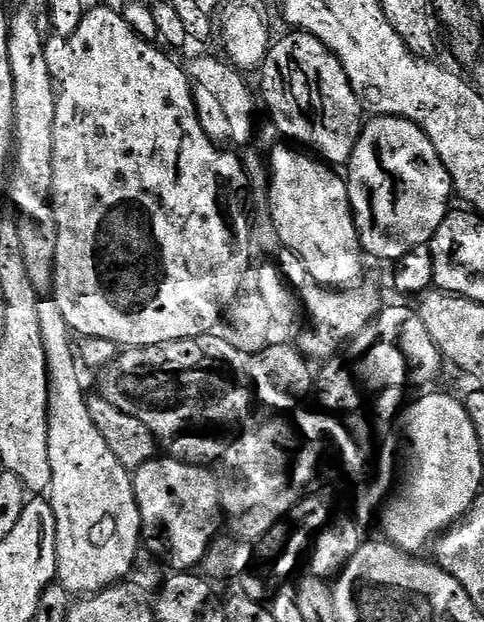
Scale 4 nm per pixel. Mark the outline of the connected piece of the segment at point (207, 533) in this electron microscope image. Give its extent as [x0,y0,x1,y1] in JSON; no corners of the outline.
[135,459,222,571]

